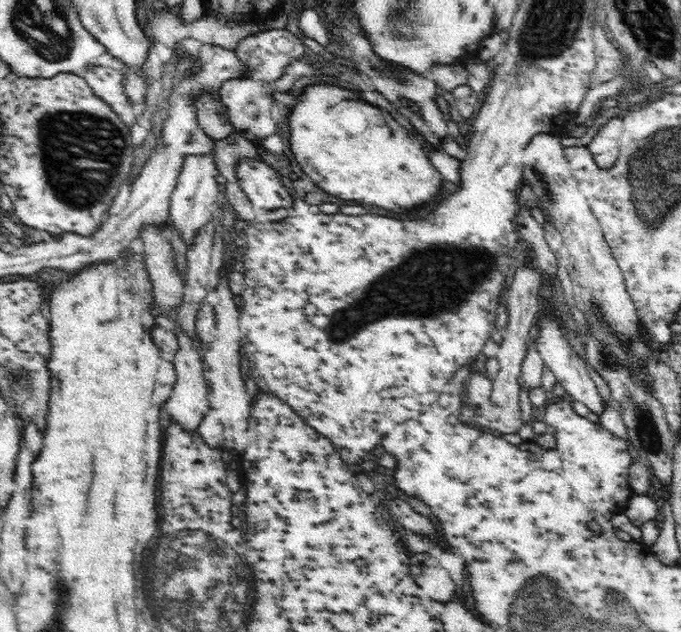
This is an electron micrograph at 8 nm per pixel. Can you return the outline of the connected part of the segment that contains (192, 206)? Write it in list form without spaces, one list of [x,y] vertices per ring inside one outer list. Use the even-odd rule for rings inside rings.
[[[213,153],[184,156],[180,176],[175,189],[172,191],[172,196],[170,196],[167,220],[171,221],[167,224],[182,236],[182,240],[187,247],[194,242],[194,236],[198,234],[198,230],[215,223],[215,219],[212,217],[215,211],[213,204],[216,202],[219,193],[216,175],[218,175],[218,169],[216,163],[214,163]]]

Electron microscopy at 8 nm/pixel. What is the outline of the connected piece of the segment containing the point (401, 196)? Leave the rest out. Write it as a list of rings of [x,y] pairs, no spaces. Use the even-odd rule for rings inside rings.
[[[312,84],[296,96],[294,106],[288,116],[288,132],[290,132],[290,152],[300,166],[302,172],[310,177],[316,186],[324,192],[338,196],[342,200],[354,200],[362,204],[380,206],[386,210],[402,208],[404,212],[412,212],[412,208],[422,206],[440,196],[442,180],[438,170],[430,163],[428,155],[422,150],[421,141],[408,129],[402,127],[392,115],[386,116],[366,101],[362,102],[354,90],[346,90],[332,84]]]

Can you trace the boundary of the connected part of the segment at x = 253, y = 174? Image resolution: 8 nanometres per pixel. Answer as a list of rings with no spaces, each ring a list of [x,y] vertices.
[[[262,159],[240,160],[236,174],[237,185],[246,197],[250,198],[251,205],[256,208],[264,208],[264,210],[293,208],[298,202],[297,196],[292,193],[285,179]]]

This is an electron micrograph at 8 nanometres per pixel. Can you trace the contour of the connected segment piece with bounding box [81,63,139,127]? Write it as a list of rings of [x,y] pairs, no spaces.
[[[99,63],[86,66],[81,74],[90,88],[129,126],[136,127],[138,116],[133,112],[133,106],[128,103],[121,84],[121,72]]]

